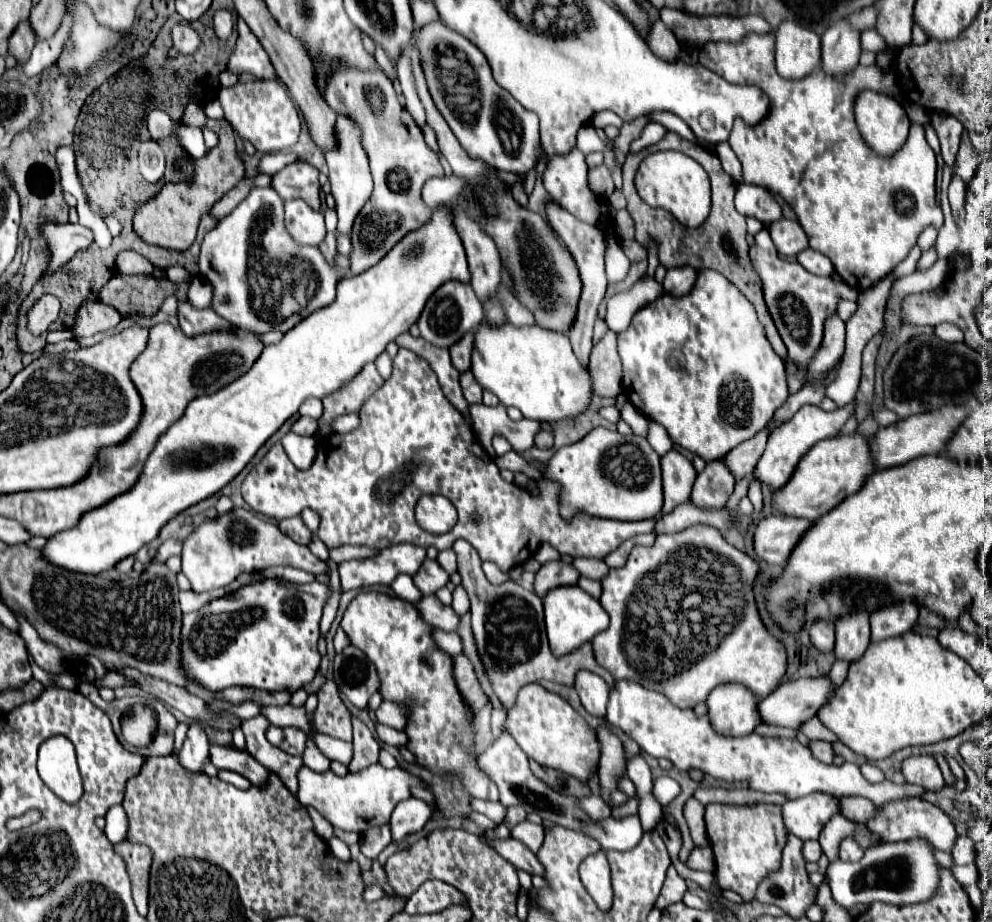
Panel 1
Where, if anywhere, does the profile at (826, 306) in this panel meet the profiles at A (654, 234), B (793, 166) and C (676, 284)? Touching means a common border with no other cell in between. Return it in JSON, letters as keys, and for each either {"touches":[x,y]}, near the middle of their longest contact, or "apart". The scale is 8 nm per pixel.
{"A":{"touches":[765,302]},"B":{"touches":[847,283]},"C":"apart"}

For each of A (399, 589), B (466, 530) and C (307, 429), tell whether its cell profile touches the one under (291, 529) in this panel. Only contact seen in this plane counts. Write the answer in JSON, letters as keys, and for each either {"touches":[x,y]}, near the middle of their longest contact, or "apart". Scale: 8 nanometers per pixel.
{"A":"apart","B":{"touches":[288,517]},"C":"apart"}

